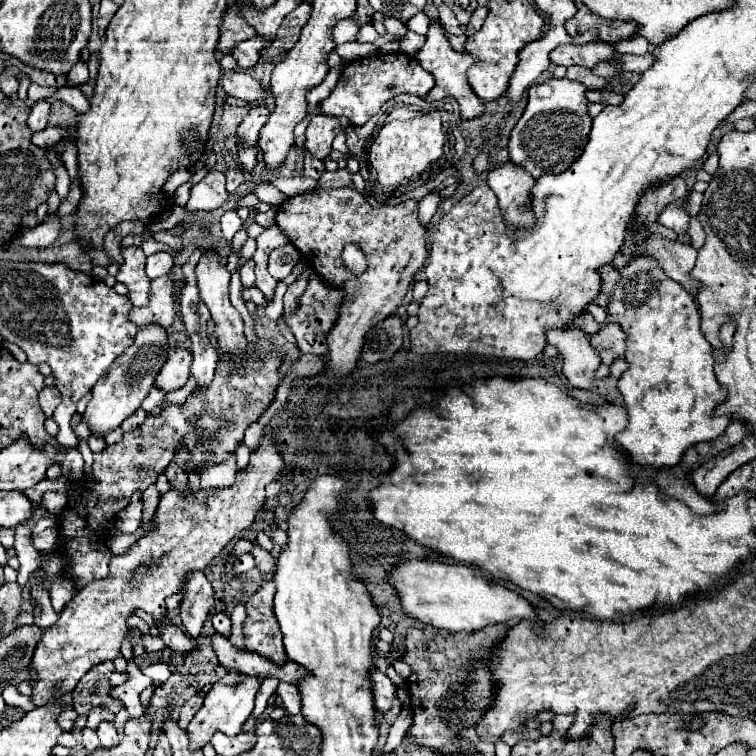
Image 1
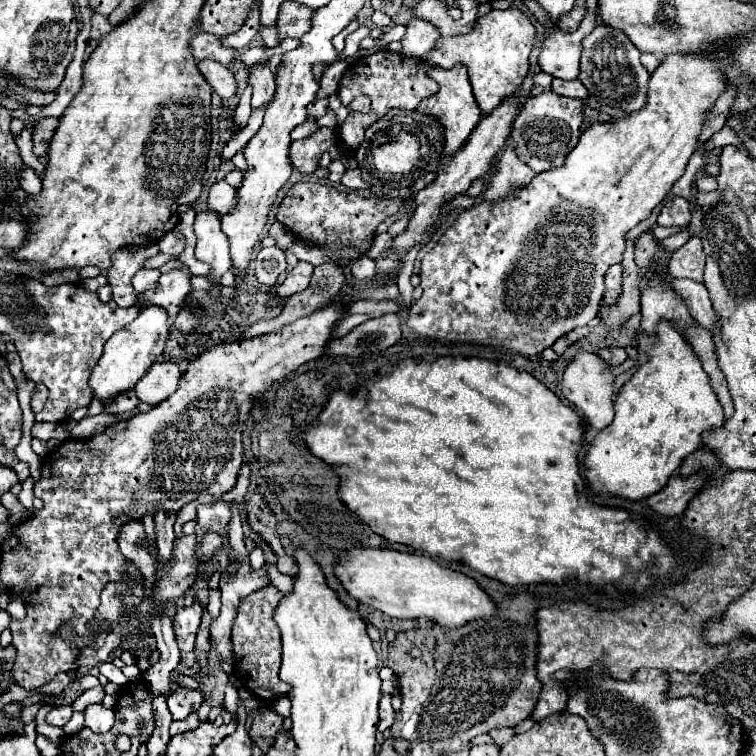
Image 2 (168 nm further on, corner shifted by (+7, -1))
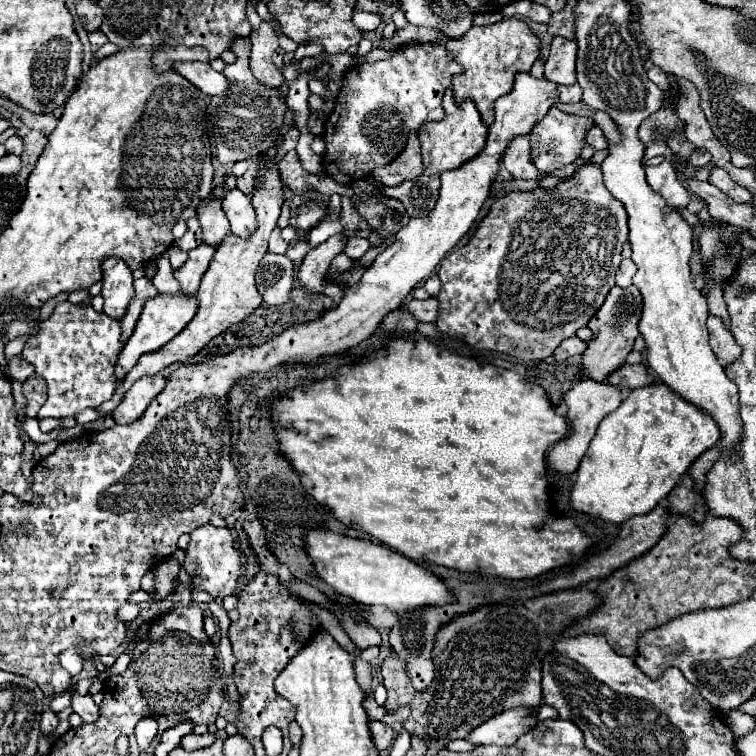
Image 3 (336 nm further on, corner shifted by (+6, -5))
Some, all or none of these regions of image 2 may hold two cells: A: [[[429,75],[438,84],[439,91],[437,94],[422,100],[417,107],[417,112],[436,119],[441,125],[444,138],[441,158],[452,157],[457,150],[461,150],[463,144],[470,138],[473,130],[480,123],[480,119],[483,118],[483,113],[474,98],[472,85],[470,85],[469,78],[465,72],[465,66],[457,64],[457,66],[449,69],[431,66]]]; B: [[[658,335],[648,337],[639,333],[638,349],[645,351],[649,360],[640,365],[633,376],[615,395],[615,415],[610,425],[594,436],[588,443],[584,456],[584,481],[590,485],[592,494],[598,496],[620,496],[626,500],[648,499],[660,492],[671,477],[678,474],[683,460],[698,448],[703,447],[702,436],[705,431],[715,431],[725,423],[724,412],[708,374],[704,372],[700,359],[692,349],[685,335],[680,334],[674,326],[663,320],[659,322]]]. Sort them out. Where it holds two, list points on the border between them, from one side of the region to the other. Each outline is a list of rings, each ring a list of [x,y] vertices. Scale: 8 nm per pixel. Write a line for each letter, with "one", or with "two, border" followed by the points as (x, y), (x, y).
A: one
B: one

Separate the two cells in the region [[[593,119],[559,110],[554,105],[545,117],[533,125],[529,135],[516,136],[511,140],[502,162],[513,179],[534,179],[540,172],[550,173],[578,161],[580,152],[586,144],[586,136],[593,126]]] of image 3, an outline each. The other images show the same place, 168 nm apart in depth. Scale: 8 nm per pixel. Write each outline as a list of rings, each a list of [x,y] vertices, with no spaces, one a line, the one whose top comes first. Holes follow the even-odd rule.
[[[554,105],[545,117],[533,125],[528,135],[530,159],[539,172],[550,173],[578,161],[580,152],[586,144],[586,136],[593,126],[593,119],[559,110]]]
[[[528,135],[516,136],[511,140],[502,162],[513,179],[534,179],[540,174],[530,159]]]

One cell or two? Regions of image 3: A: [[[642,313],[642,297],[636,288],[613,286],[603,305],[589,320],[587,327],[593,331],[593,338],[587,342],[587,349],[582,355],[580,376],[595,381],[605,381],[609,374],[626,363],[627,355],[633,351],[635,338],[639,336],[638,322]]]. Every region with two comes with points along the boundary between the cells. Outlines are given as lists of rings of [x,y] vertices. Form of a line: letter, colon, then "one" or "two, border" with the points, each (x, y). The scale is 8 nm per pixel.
A: one

